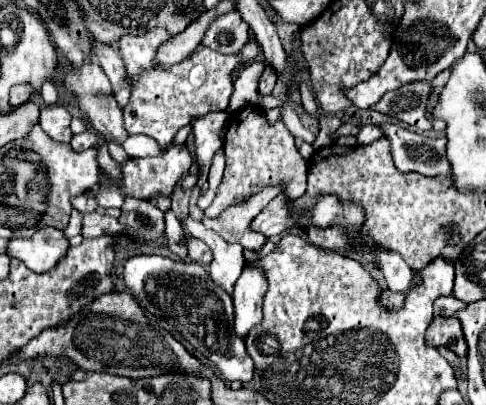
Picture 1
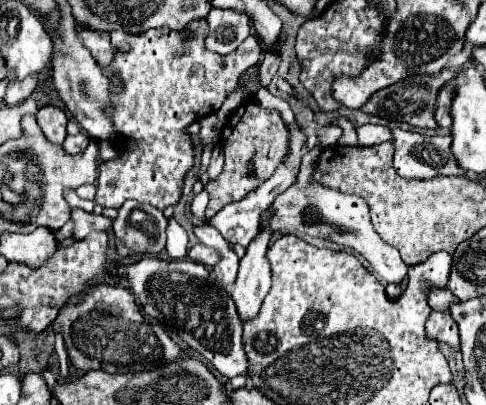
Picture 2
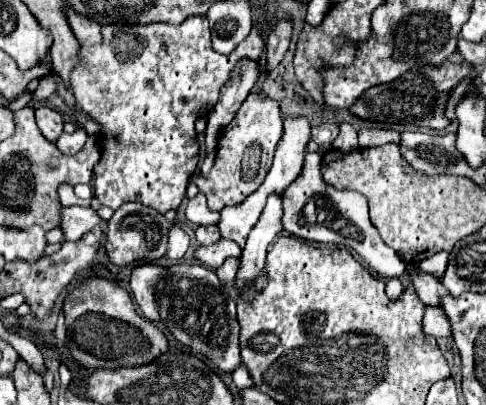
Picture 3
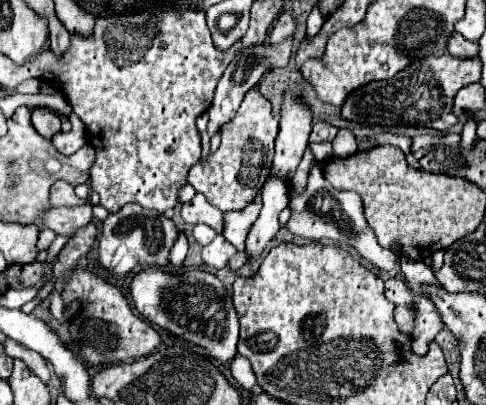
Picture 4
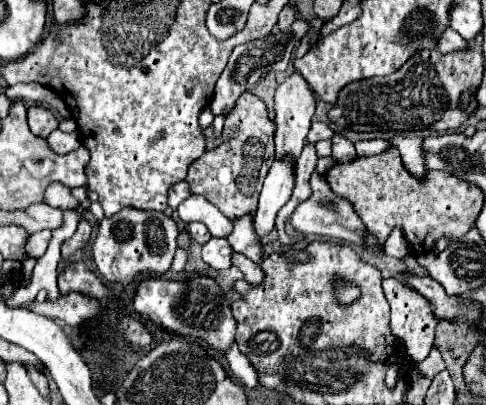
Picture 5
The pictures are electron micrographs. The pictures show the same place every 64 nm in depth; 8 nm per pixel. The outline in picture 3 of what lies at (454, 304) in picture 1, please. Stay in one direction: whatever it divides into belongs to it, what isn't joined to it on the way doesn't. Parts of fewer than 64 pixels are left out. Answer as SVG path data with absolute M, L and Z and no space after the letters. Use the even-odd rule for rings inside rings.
M416 274L416 292L426 306L440 306L440 296L448 296L448 290L430 274Z

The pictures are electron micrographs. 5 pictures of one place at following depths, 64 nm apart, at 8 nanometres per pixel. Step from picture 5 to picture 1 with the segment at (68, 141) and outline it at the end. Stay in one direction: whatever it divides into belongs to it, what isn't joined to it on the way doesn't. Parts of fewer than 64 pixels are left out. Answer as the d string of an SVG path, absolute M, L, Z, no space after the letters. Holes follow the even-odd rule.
M86 130L86 132L82 132L82 134L76 134L76 136L72 138L70 146L72 146L76 152L84 152L84 150L92 148L96 142L98 142L98 134L92 132L92 130Z

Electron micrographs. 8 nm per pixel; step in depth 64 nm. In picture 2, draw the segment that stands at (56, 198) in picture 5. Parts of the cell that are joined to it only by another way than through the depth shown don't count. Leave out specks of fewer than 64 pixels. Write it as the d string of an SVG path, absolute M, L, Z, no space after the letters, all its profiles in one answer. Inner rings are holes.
M65 190L64 198L68 202L71 208L77 207L94 207L95 203L91 200L82 199L77 196L76 192L73 190Z

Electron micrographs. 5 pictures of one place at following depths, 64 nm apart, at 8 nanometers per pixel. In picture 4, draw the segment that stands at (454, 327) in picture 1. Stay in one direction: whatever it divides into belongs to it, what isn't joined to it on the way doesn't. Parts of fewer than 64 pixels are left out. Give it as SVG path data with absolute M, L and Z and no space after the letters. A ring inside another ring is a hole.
M400 278L386 280L386 298L396 304L396 322L400 330L412 332L412 350L416 354L426 354L428 344L444 328L432 300L413 294Z

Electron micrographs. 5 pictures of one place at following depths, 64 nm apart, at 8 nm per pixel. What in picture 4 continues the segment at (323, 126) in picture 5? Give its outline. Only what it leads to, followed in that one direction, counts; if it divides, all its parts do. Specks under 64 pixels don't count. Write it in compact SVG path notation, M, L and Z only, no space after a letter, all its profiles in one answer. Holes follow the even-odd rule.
M316 122L312 126L310 142L332 142L336 134L338 134L338 128L336 126L332 126L328 122Z

